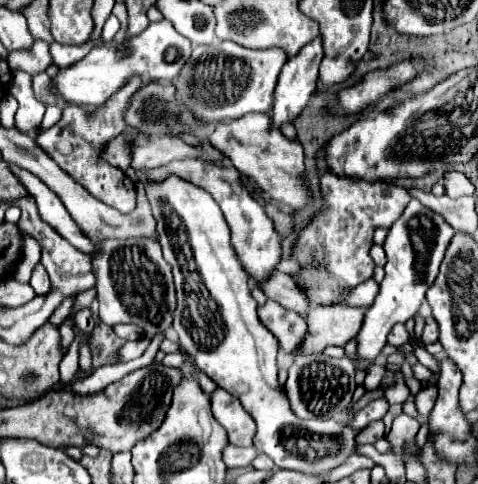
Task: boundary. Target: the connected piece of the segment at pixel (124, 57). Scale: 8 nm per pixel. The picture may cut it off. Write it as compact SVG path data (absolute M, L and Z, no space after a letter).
M160 20L150 24L140 36L128 38L120 48L112 44L102 44L100 48L92 50L86 58L74 62L68 68L60 68L56 78L52 78L52 92L70 104L100 106L134 74L142 76L144 82L170 82L180 74L190 54L192 44L184 36L180 36L168 20Z

